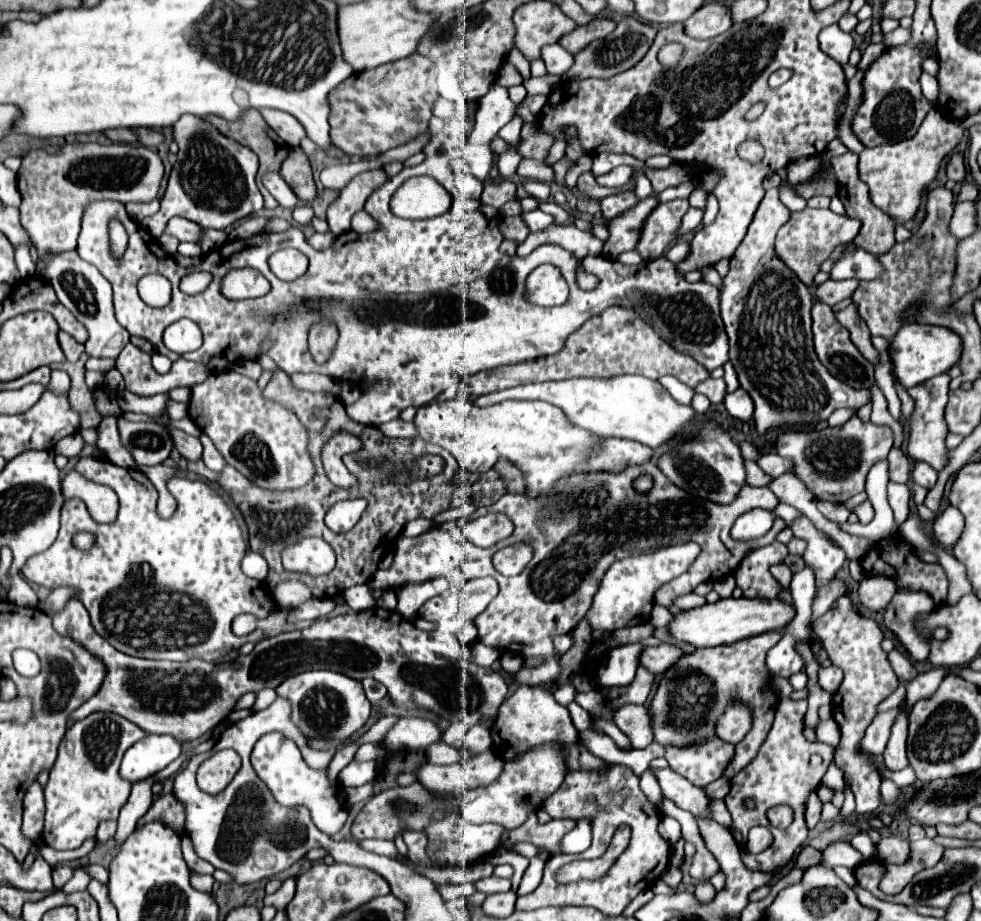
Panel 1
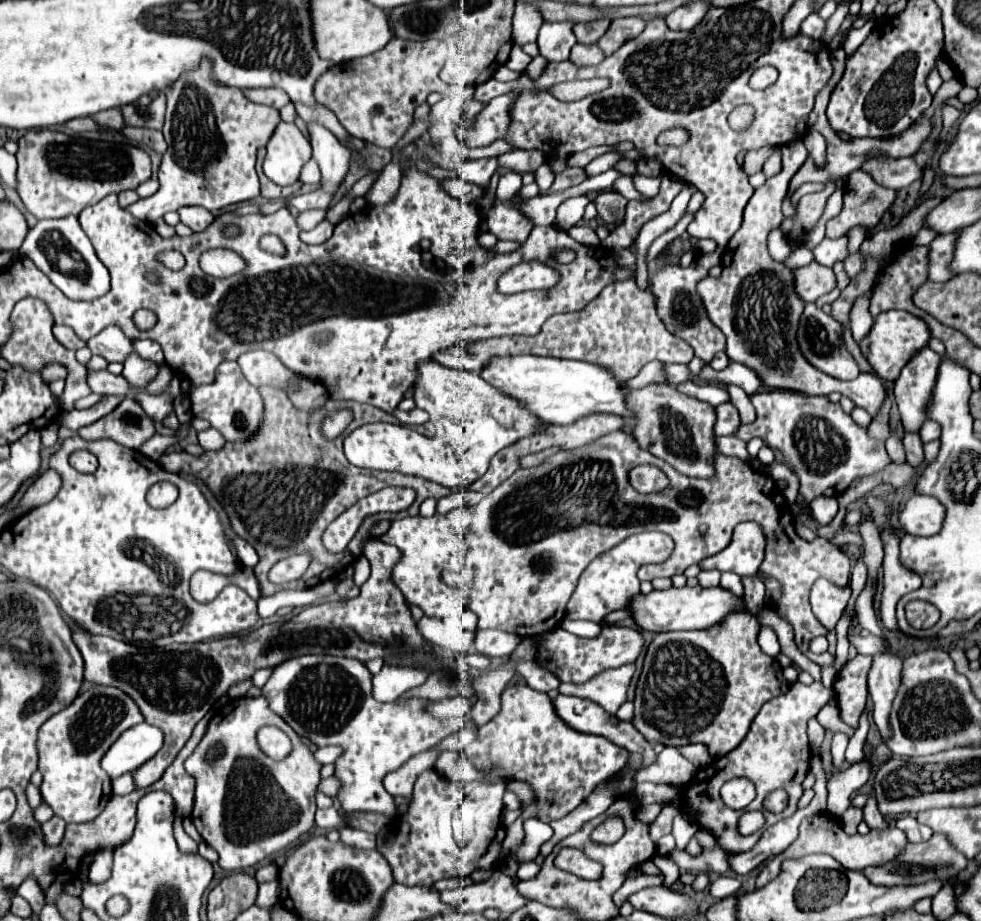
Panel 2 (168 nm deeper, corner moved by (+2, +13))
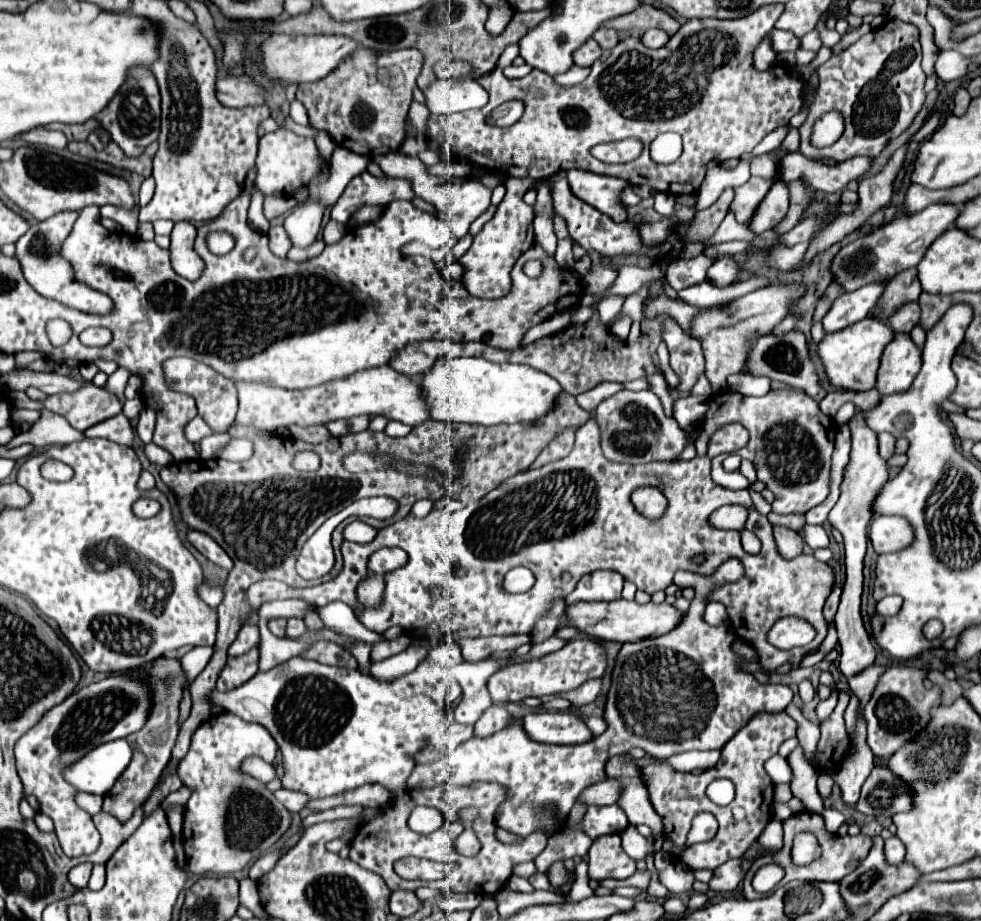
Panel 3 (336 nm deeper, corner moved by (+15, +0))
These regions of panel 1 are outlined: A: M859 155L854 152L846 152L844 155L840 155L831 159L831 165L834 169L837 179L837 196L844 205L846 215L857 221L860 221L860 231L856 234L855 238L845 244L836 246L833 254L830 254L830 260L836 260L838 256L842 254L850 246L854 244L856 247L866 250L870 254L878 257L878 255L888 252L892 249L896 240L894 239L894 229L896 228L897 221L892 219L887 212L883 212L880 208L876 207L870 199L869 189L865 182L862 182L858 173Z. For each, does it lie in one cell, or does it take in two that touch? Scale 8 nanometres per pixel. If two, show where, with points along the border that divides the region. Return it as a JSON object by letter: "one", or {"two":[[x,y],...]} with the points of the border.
{"A":"one"}

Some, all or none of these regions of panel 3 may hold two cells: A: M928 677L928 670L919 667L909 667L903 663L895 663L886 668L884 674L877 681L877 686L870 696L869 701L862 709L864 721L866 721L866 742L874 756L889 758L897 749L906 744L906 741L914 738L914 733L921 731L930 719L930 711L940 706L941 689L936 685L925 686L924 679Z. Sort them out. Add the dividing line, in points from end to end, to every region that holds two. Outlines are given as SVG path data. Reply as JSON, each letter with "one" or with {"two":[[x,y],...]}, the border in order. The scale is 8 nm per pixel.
{"A":"one"}

